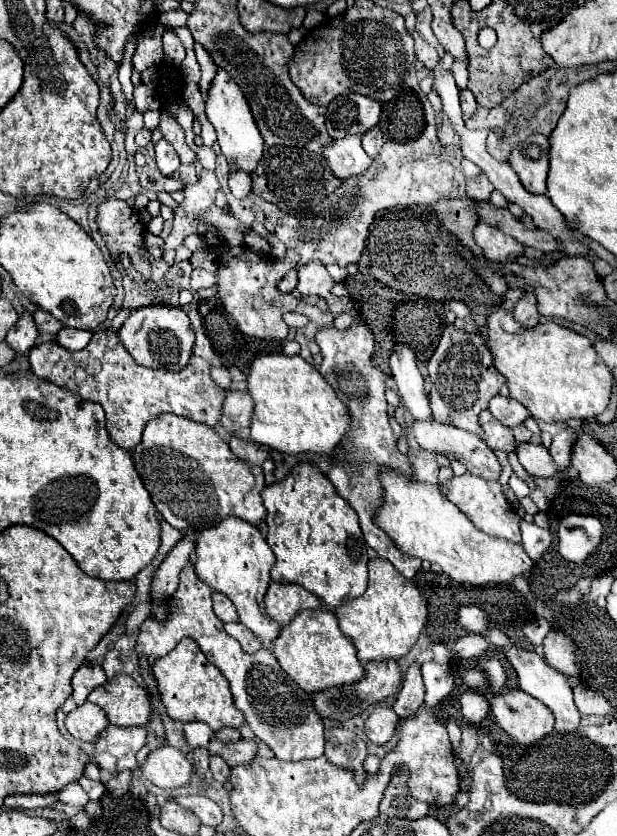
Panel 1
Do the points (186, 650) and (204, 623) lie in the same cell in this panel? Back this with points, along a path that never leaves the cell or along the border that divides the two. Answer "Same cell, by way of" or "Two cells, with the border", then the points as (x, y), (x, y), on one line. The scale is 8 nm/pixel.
Two cells, with the border (158, 657), (165, 656), (168, 652), (171, 652), (178, 645), (178, 642), (188, 637), (199, 643), (200, 650), (202, 650), (204, 656), (220, 672)

